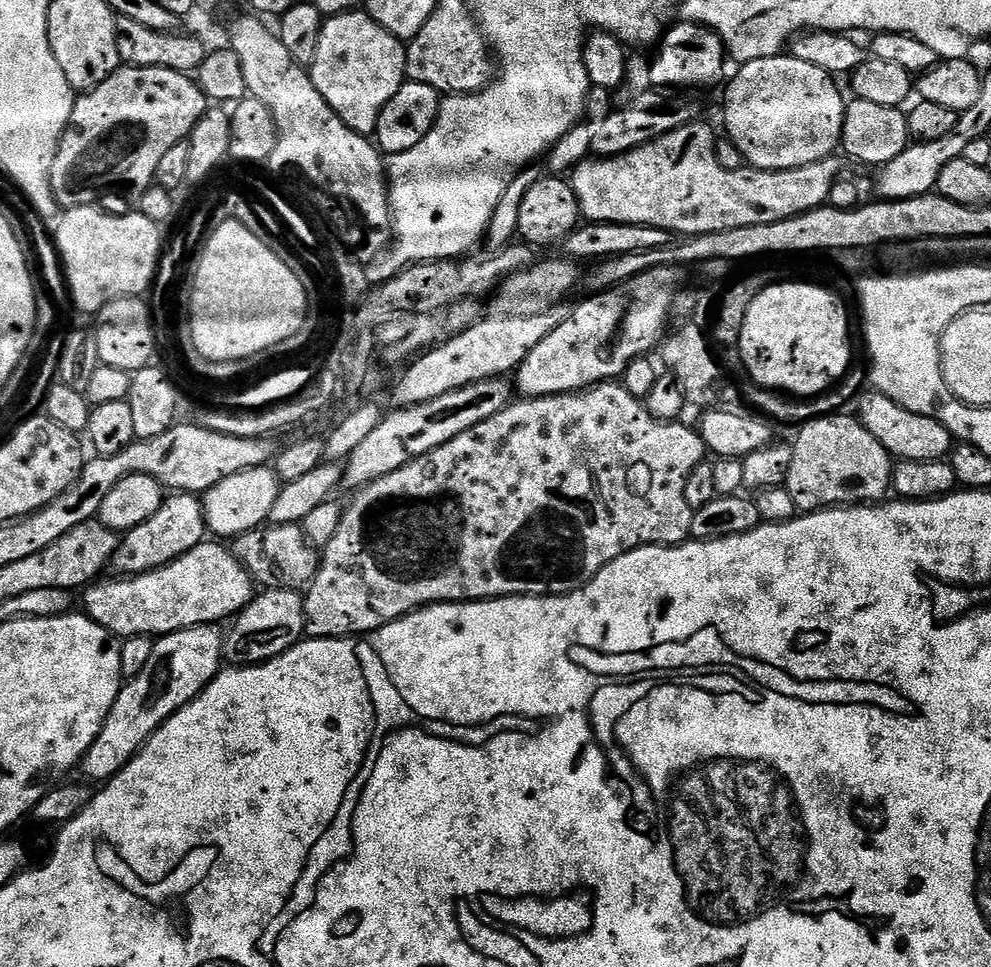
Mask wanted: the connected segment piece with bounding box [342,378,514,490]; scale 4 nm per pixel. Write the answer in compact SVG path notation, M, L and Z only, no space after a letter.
M507 379L483 380L457 392L442 394L442 398L434 398L434 402L422 402L418 406L396 408L392 413L388 412L381 423L355 447L348 459L343 461L343 487L359 490L386 474L394 474L394 470L406 466L411 460L422 458L422 454L430 454L430 450L446 446L450 438L458 438L458 434L478 426L478 422L494 418L494 414L508 407L513 396L513 385Z

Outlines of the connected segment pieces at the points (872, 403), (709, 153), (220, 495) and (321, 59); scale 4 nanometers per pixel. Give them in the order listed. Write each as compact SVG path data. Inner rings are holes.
M873 391L864 401L861 399L858 419L878 442L897 461L913 460L914 462L930 462L931 460L943 460L953 451L954 437L948 433L946 426L942 426L934 418L926 418L926 414L914 414L898 402L886 398L881 392Z
M704 123L687 124L621 156L589 158L572 169L570 183L578 198L581 217L594 224L658 226L673 234L681 232L680 236L684 238L714 234L742 226L782 222L803 212L823 208L828 204L830 190L834 190L834 182L845 175L845 161L836 154L822 158L818 162L810 162L806 166L777 172L767 172L751 166L745 166L742 170L725 170L716 157L717 133L712 133L711 126Z
M271 467L251 468L238 474L230 474L230 478L222 478L218 486L214 486L209 492L203 493L204 523L207 531L212 532L213 537L235 538L246 534L250 530L261 527L271 517L274 510L274 502L278 498L282 482L276 477Z
M353 10L325 19L310 75L318 94L326 98L346 127L360 136L371 137L376 130L378 114L382 114L382 106L386 106L406 82L405 66L405 45L382 30L367 12Z

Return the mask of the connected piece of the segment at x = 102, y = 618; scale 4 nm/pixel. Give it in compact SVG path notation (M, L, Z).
M205 542L194 546L161 568L137 576L116 580L104 578L89 584L82 592L83 615L98 622L101 630L116 638L159 638L184 628L216 626L227 616L235 617L254 599L254 581L252 575L232 557L231 551L220 545L223 543L212 543L216 544Z

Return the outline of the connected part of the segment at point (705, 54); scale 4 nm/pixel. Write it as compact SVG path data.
M678 23L672 25L665 31L658 41L655 49L656 56L651 57L652 62L652 82L660 90L696 90L692 88L712 88L720 79L723 81L724 60L726 61L726 49L720 40L720 35L712 29L704 27L703 24Z

